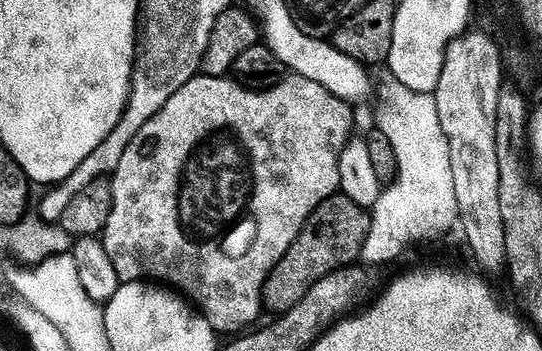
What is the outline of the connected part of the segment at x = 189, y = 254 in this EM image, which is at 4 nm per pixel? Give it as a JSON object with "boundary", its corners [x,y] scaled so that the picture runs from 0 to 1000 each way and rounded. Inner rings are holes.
{"boundary":[[[367,208],[339,231],[339,242],[332,242],[332,254],[325,254],[325,265],[317,265],[317,276],[303,288],[295,313],[273,333],[273,345],[266,345],[266,359],[253,373],[251,390],[236,402],[236,425],[229,425],[221,459],[214,459],[214,481],[201,501],[207,573],[199,595],[199,630],[185,678],[192,721],[199,721],[199,744],[207,749],[207,766],[214,766],[214,789],[220,801],[290,801],[293,809],[312,812],[363,877],[384,915],[384,926],[391,926],[397,949],[452,946],[469,920],[465,915],[474,903],[476,886],[485,883],[483,806],[494,778],[509,755],[509,744],[517,744],[531,698],[539,698],[568,607],[576,607],[576,595],[583,595],[583,584],[590,584],[598,561],[625,541],[624,450],[648,393],[646,359],[653,350],[653,328],[646,316],[651,316],[648,296],[605,265],[598,242],[541,208],[530,211],[507,248],[491,248],[485,259],[463,259],[437,225],[417,214]]]}

